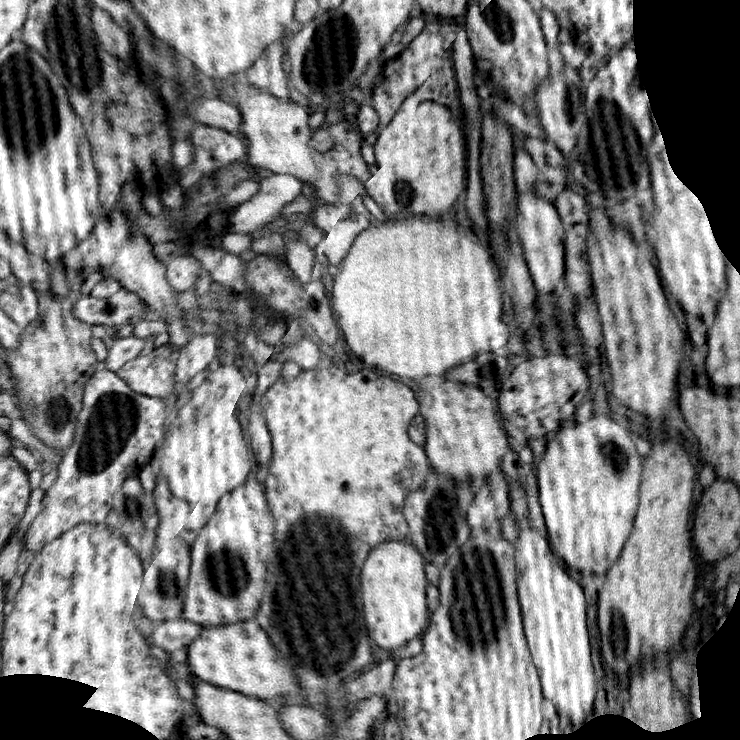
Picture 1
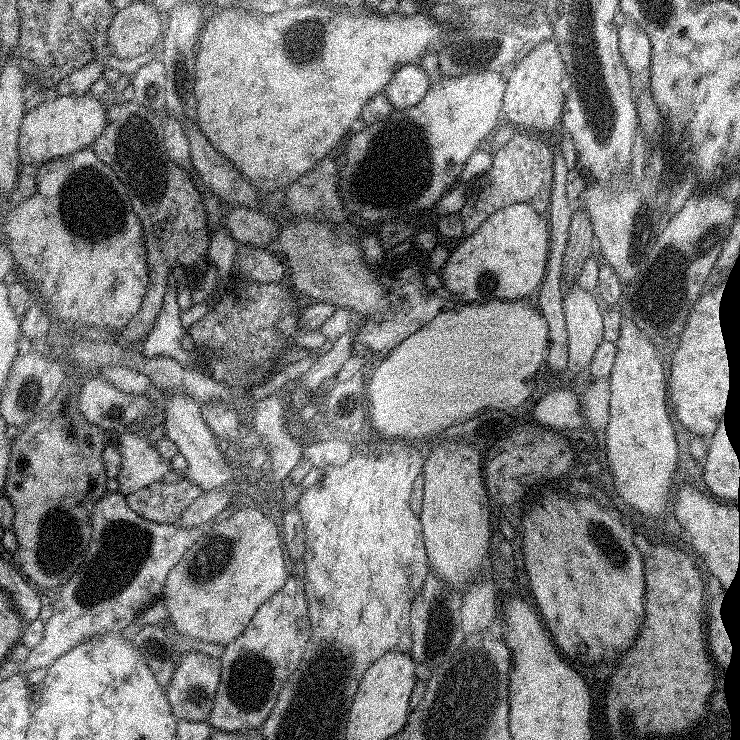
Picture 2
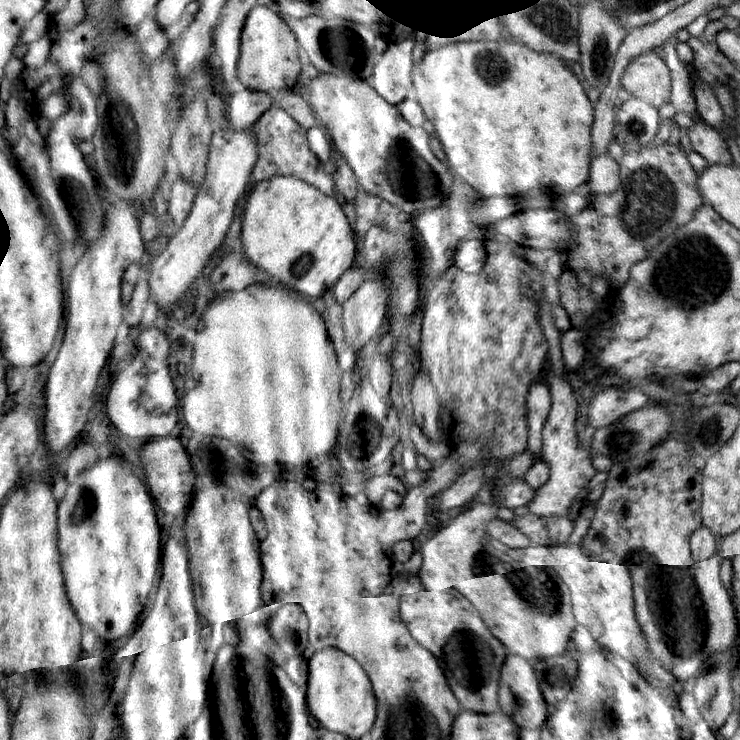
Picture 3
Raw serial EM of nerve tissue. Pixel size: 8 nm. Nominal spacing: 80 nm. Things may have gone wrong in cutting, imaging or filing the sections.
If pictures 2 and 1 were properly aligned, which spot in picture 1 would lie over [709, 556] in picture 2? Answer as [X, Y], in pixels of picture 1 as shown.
[706, 439]

